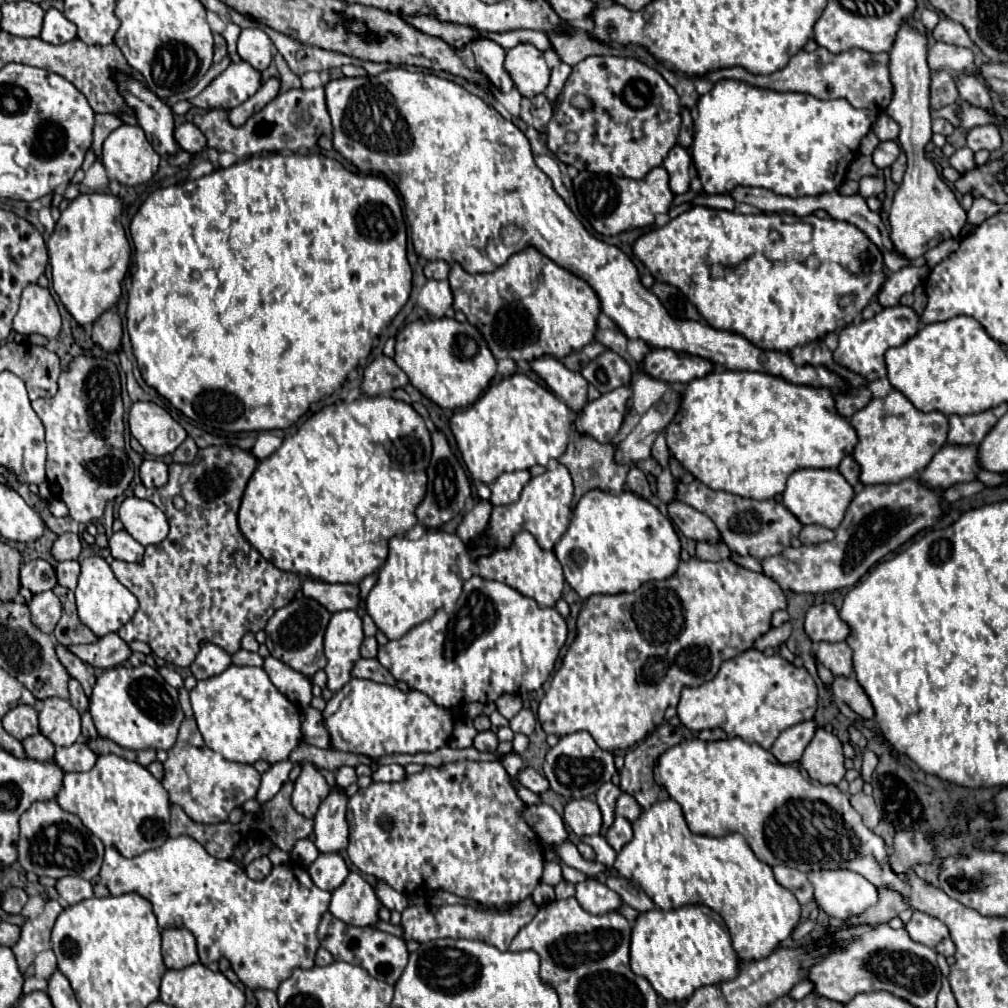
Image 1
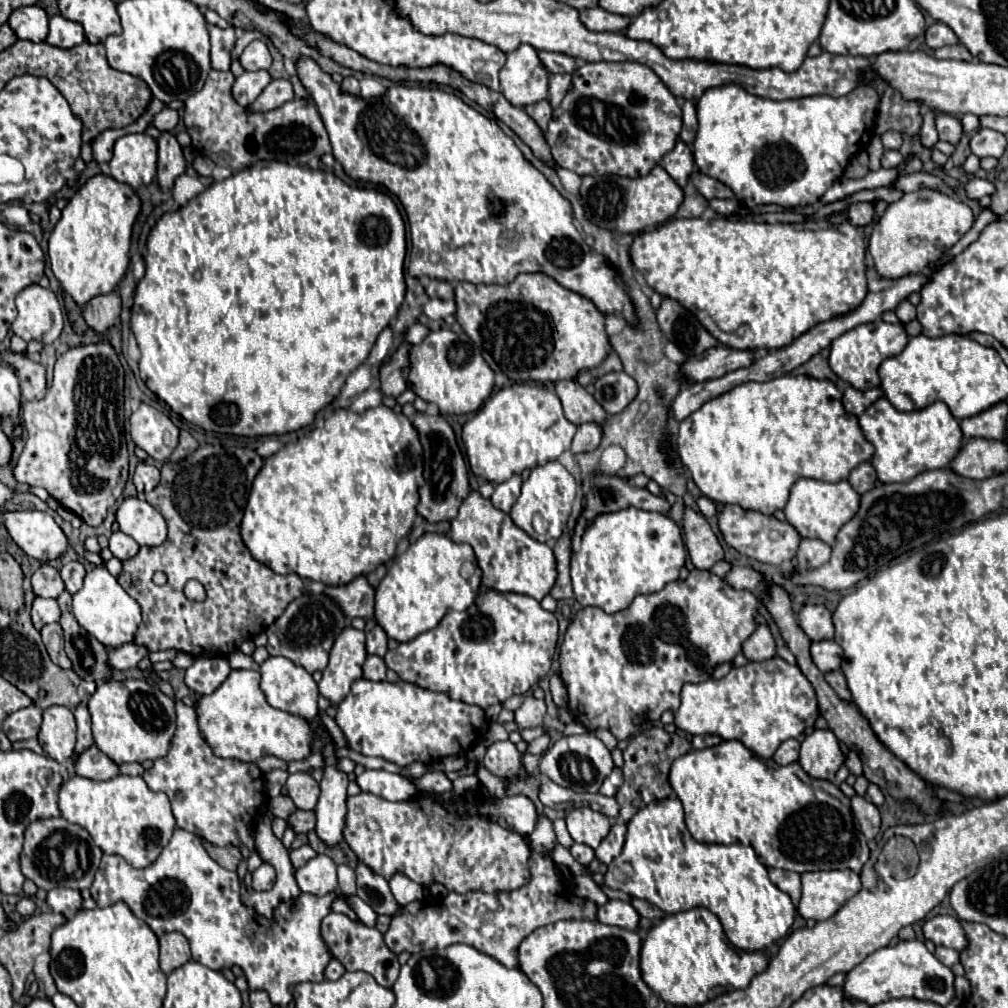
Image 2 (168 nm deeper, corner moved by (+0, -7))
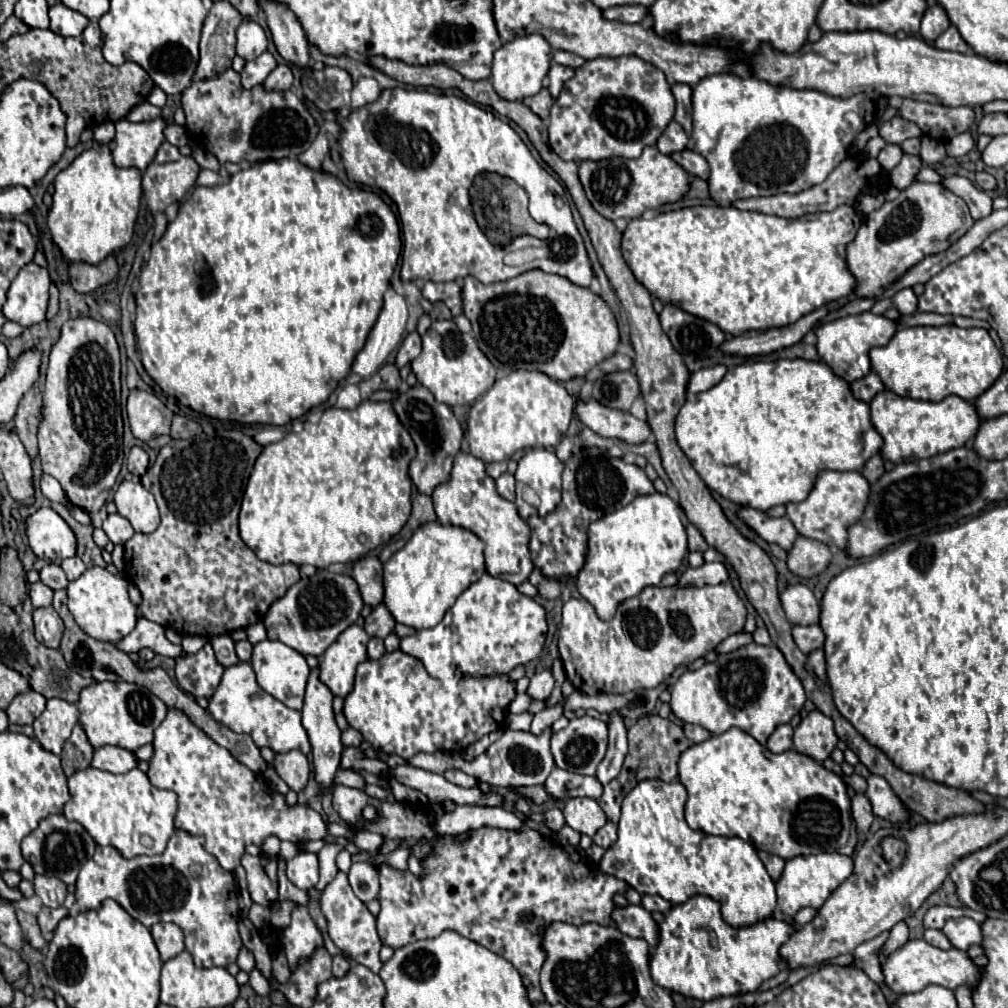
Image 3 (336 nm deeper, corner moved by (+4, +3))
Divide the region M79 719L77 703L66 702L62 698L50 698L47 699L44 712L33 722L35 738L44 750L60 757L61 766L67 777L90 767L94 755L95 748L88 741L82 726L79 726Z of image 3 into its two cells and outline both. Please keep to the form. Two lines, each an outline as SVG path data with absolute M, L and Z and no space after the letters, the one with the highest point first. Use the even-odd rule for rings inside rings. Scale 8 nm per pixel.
M62 698L47 699L46 709L33 722L35 738L44 750L59 756L74 726L79 725L80 714L77 703Z
M74 726L70 738L65 742L63 750L59 754L65 776L72 776L75 772L90 767L94 750L95 748L88 741L82 726Z

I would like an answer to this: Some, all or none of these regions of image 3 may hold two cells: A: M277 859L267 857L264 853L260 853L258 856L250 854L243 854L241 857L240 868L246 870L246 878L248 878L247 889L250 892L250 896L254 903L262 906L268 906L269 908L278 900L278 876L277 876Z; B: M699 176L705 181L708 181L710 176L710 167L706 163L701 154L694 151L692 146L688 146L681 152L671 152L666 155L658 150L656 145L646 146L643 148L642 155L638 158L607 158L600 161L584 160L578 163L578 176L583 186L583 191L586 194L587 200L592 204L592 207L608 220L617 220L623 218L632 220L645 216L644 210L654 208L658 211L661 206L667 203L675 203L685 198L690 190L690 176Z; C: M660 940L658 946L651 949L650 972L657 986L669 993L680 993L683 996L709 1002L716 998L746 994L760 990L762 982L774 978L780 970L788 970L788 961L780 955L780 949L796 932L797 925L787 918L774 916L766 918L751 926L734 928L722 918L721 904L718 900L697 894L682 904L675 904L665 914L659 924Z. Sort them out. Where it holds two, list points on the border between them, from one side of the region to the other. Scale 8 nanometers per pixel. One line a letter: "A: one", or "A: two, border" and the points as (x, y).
A: one
B: two, border (668, 155), (679, 164), (690, 175)
C: one

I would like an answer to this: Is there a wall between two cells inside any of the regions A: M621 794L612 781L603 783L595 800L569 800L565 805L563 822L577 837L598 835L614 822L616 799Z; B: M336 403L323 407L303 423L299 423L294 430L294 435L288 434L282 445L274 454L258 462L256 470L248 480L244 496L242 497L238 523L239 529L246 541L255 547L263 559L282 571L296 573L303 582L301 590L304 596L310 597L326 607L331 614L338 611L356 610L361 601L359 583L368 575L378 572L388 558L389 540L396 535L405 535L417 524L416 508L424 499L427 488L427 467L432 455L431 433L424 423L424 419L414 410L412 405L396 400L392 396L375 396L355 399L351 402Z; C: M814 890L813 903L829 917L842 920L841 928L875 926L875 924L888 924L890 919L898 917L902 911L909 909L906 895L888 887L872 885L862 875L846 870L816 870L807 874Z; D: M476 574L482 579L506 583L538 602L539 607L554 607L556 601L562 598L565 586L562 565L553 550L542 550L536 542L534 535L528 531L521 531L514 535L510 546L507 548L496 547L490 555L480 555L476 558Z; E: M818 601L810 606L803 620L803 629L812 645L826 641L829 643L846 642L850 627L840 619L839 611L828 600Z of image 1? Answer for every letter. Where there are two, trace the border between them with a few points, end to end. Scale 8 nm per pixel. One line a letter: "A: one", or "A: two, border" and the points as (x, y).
A: two, border (595, 800), (601, 812), (603, 829)
B: two, border (302, 579), (304, 577), (312, 577), (331, 583), (351, 582), (358, 584)
C: two, border (877, 887), (876, 902), (858, 914), (850, 914), (842, 921)
D: one
E: one

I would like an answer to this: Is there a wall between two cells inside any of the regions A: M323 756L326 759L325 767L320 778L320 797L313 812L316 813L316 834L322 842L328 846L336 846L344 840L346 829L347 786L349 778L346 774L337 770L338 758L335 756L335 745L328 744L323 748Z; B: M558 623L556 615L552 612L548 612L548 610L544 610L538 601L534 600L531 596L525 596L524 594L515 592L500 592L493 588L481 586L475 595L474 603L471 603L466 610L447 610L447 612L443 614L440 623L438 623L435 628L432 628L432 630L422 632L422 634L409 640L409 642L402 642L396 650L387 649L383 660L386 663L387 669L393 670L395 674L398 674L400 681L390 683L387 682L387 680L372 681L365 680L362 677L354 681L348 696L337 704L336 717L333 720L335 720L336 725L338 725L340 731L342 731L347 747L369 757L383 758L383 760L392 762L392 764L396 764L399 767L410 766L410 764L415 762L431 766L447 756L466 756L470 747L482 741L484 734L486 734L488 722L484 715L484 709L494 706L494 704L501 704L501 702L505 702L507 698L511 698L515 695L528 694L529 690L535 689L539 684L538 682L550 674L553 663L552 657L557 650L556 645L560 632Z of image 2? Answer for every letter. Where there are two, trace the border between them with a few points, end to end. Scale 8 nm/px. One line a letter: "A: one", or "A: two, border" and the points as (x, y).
A: one
B: two, border (400, 680), (408, 681), (424, 689), (443, 692), (451, 699), (477, 705), (483, 709)

